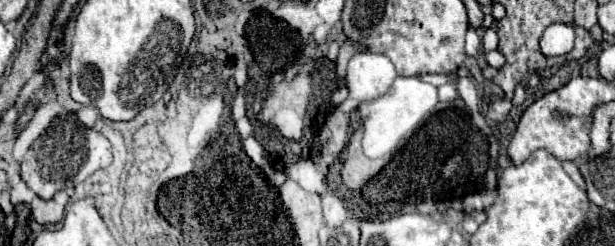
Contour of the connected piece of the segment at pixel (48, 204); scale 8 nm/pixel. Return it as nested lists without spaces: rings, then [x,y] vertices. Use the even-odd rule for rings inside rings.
[[[58,191],[52,199],[44,201],[40,197],[34,197],[30,203],[32,209],[32,217],[40,223],[40,225],[50,225],[50,223],[58,223],[64,217],[64,207],[68,203],[68,193],[66,191]]]

